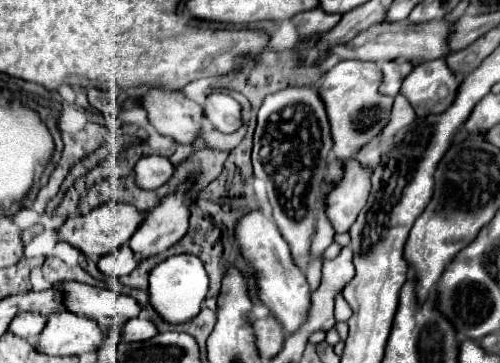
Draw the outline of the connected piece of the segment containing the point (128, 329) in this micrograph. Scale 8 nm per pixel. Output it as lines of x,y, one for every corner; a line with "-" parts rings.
135,317
135,321
127,321
127,325
123,327
125,341
147,341
147,339
153,339
157,333
159,331
155,323
141,317

